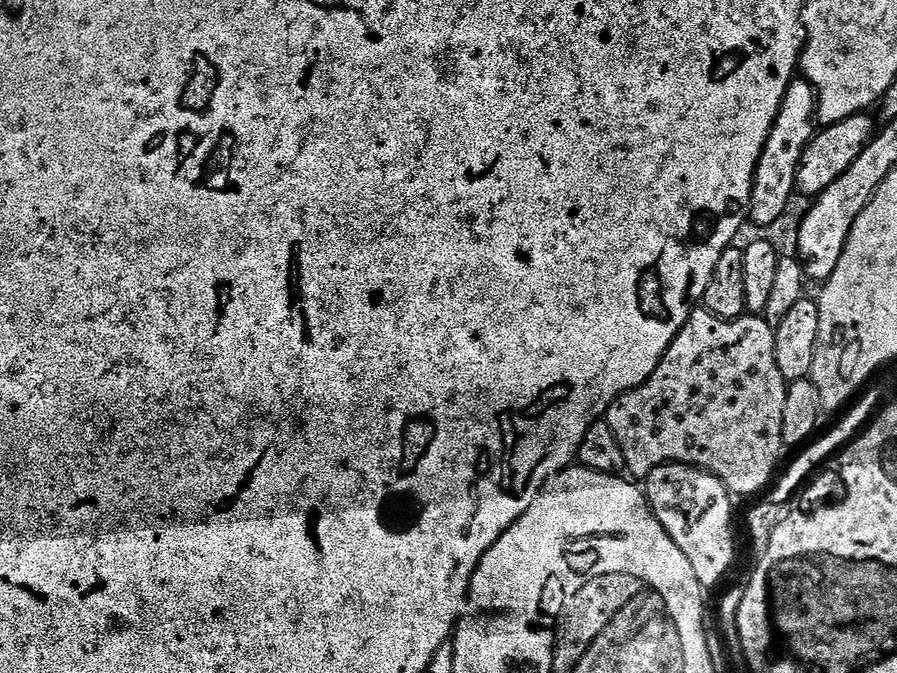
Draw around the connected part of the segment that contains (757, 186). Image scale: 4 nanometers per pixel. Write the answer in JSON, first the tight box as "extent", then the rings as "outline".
{"extent":[751,78,818,228],"outline":[[[803,78],[793,79],[786,90],[776,115],[776,121],[768,131],[766,146],[758,158],[758,166],[752,183],[751,223],[760,228],[776,224],[784,216],[792,196],[796,192],[796,175],[802,154],[818,131],[816,119],[816,91]]]}

